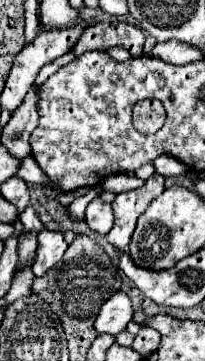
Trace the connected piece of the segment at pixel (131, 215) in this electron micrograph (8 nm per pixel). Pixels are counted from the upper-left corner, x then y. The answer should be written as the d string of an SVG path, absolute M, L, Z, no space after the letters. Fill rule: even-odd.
M153 174L143 188L137 190L129 190L129 192L121 192L117 194L117 198L113 200L113 212L115 212L115 224L109 230L109 234L105 236L107 242L111 246L115 246L117 250L127 250L131 234L135 230L137 218L147 210L147 206L165 190L163 186L165 178L159 174Z

